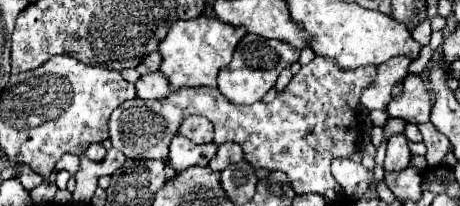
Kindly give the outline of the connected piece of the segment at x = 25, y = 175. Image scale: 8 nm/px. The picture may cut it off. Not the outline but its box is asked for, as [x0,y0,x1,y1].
[16,164,42,190]

